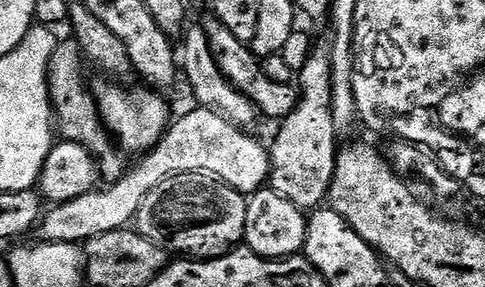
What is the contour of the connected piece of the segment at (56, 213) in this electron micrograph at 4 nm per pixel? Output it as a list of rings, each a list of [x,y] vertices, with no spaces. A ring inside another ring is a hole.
[[[193,107],[185,117],[180,117],[169,124],[167,131],[161,135],[160,141],[140,161],[124,172],[122,179],[112,181],[103,189],[97,188],[78,199],[70,199],[61,205],[52,205],[40,219],[34,230],[37,242],[66,243],[75,245],[94,239],[98,235],[106,235],[106,231],[127,229],[135,222],[138,207],[142,207],[142,199],[158,187],[158,183],[166,183],[174,175],[187,173],[209,173],[225,181],[238,192],[251,195],[265,188],[268,181],[269,150],[260,141],[251,137],[252,133],[233,125],[220,112],[203,107]]]

